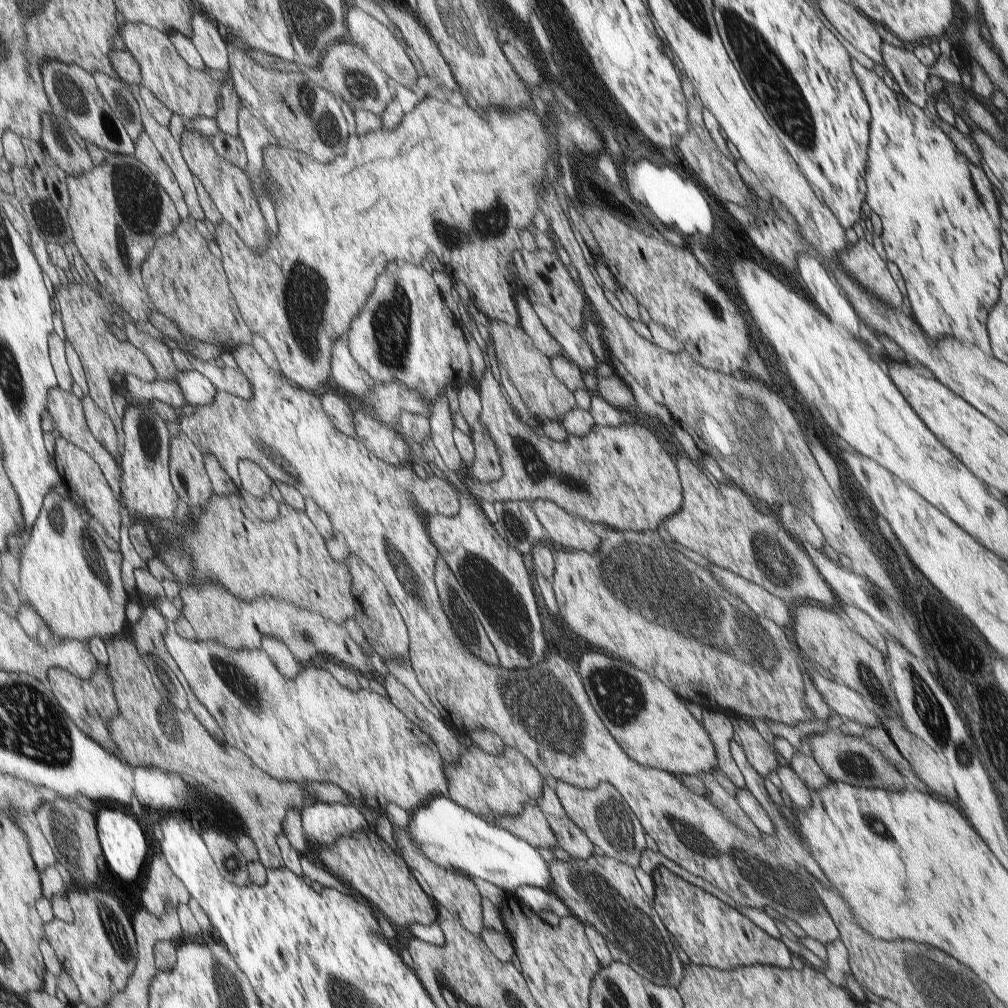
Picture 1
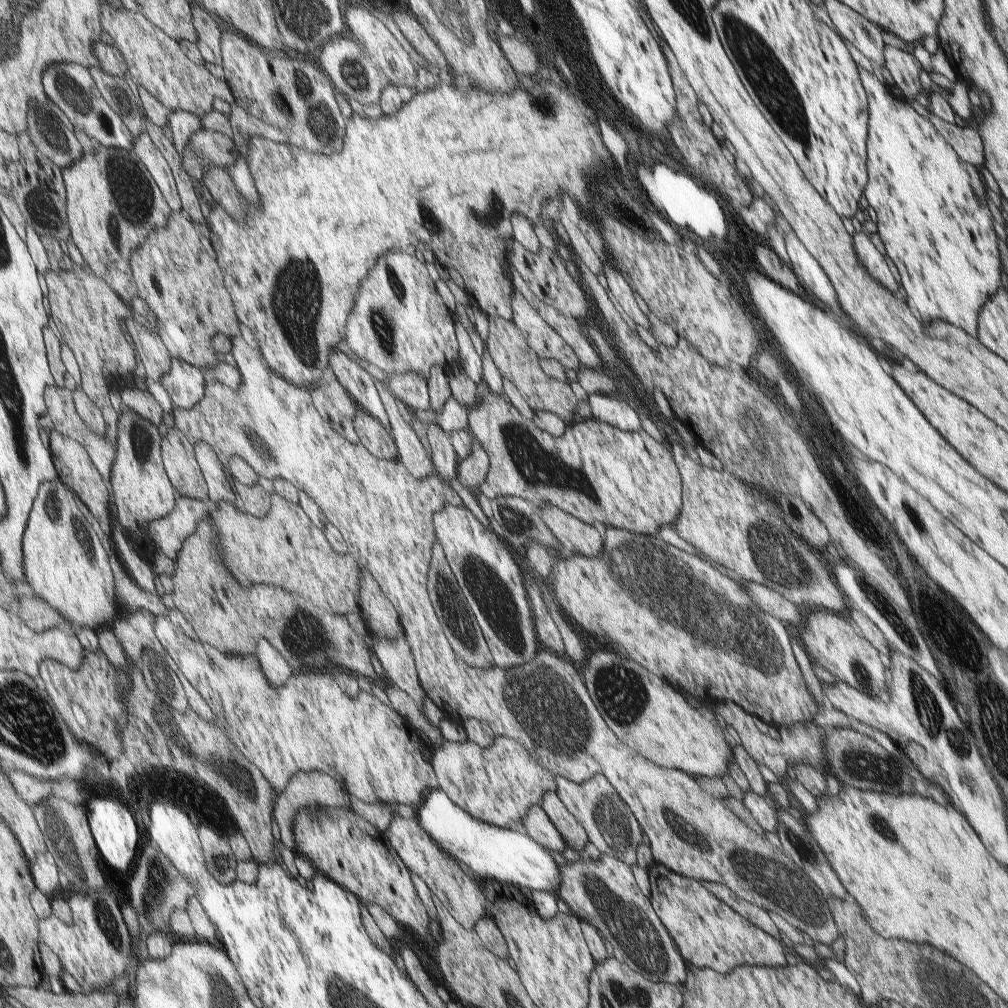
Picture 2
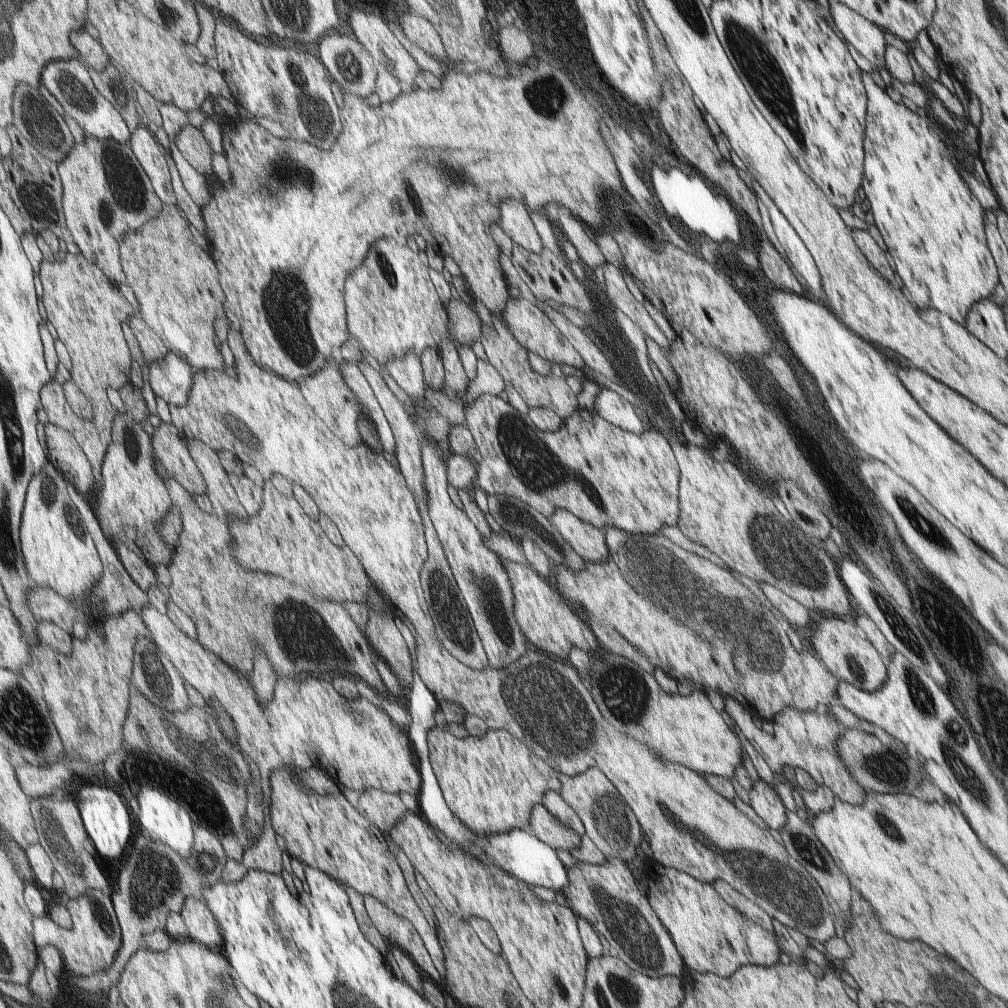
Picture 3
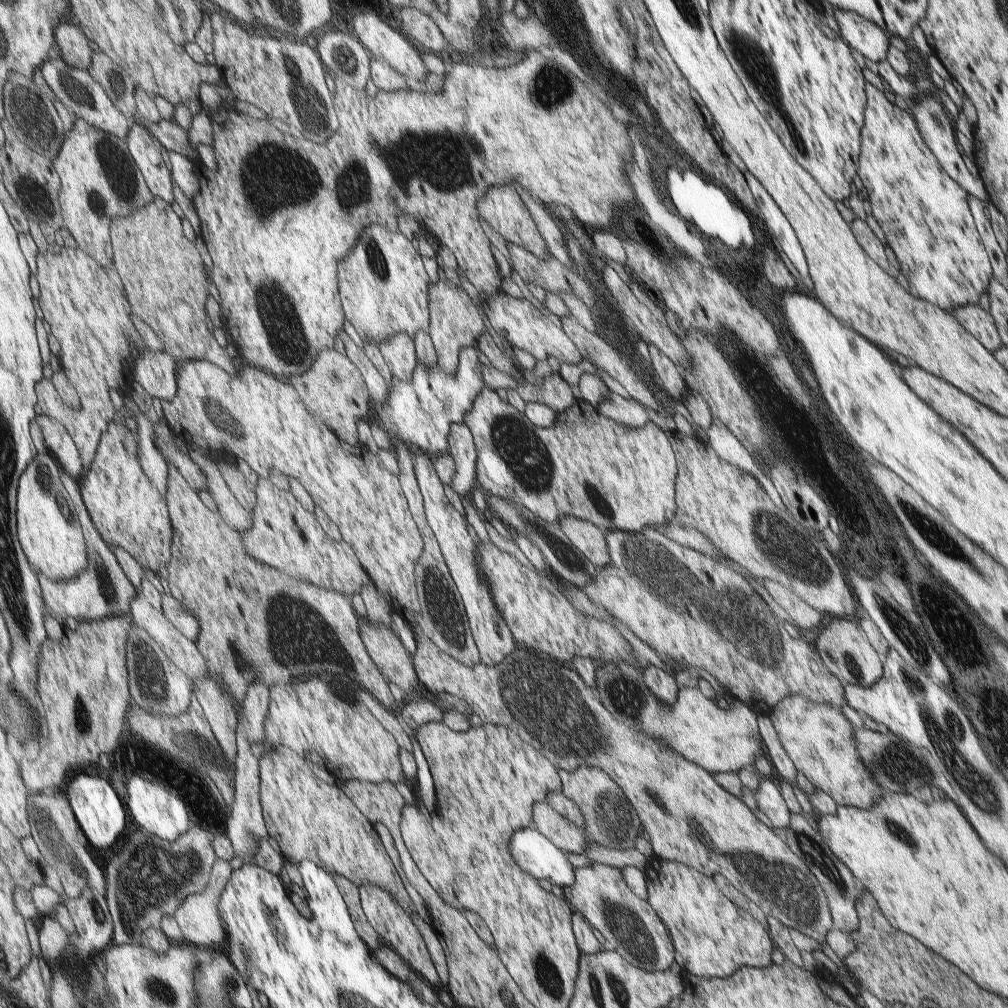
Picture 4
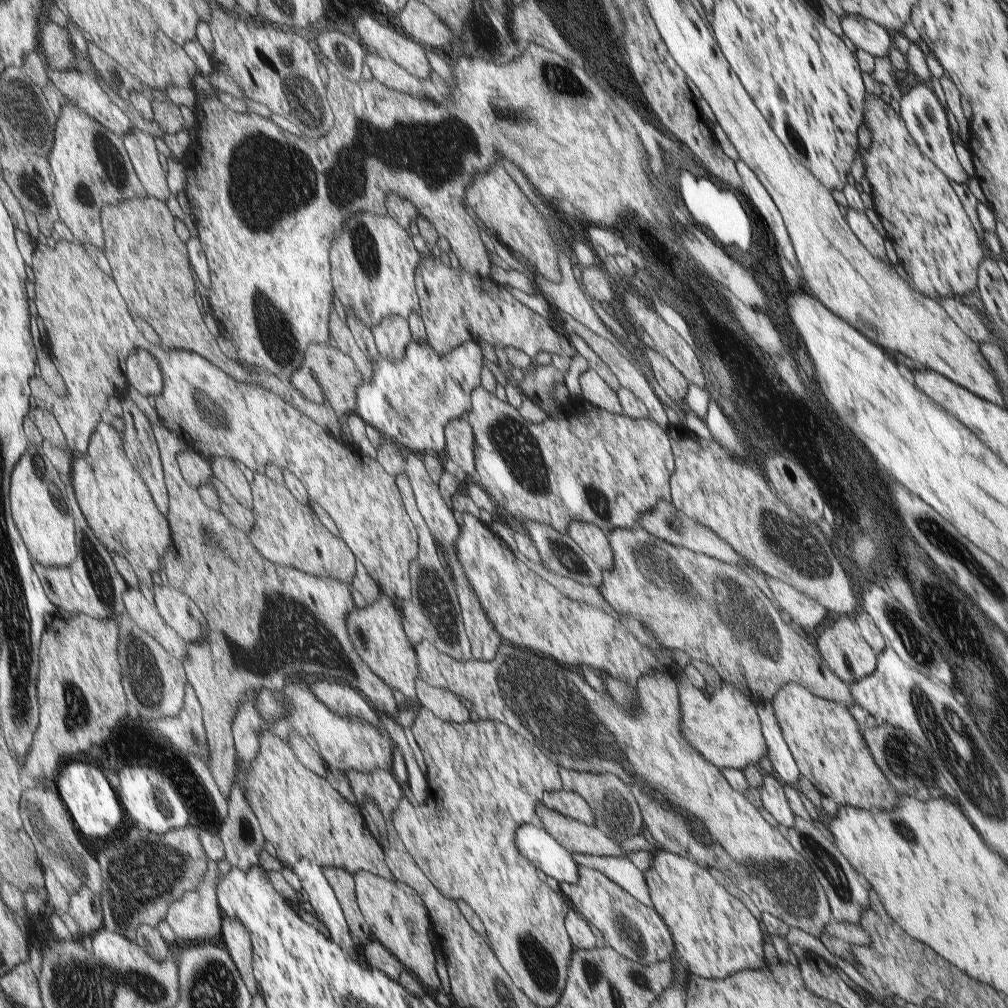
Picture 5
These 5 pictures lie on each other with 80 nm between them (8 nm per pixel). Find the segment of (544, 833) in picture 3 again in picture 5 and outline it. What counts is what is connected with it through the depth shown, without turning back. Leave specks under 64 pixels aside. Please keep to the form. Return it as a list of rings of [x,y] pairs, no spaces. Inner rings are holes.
[[[543,803],[540,804],[540,808],[536,809],[537,820],[536,823],[543,827],[547,834],[559,846],[562,846],[568,853],[581,853],[584,855],[597,855],[598,857],[604,857],[611,855],[614,857],[623,856],[626,858],[626,854],[631,851],[641,851],[647,845],[647,840],[643,835],[633,835],[626,838],[624,841],[614,841],[607,838],[594,824],[587,826],[582,822],[577,822],[572,818],[563,816],[559,812],[551,810]]]

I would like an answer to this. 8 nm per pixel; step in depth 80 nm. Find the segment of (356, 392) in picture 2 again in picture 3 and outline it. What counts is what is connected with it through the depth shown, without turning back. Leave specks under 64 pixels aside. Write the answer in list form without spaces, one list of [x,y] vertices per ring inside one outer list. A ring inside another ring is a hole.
[[[341,359],[340,367],[344,374],[344,379],[350,386],[352,391],[357,395],[359,402],[364,408],[363,412],[376,424],[380,439],[384,444],[387,452],[395,454],[396,438],[386,417],[384,407],[381,406],[371,383],[365,376],[365,373],[360,369],[359,365],[349,363]]]

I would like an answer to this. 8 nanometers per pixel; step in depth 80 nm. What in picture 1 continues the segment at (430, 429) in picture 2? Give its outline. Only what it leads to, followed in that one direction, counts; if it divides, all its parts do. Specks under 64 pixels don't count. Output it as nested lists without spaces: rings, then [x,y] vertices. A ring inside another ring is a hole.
[[[444,392],[432,402],[430,423],[432,426],[433,446],[435,446],[435,450],[440,454],[449,473],[454,474],[461,466],[462,460],[452,439],[452,430],[454,427],[451,423],[450,412],[447,407],[447,399],[444,396]]]

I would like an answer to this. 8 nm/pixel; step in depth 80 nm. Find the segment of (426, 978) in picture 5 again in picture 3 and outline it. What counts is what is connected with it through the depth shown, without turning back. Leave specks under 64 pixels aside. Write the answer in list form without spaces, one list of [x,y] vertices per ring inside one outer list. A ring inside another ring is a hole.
[[[364,894],[363,898],[365,898],[367,914],[370,914],[381,934],[389,942],[394,942],[397,946],[403,948],[416,962],[416,965],[421,968],[427,979],[435,985],[443,984],[443,978],[436,967],[433,966],[433,957],[416,926],[413,926],[413,923],[406,918],[395,914],[378,898],[369,896],[369,894]]]

